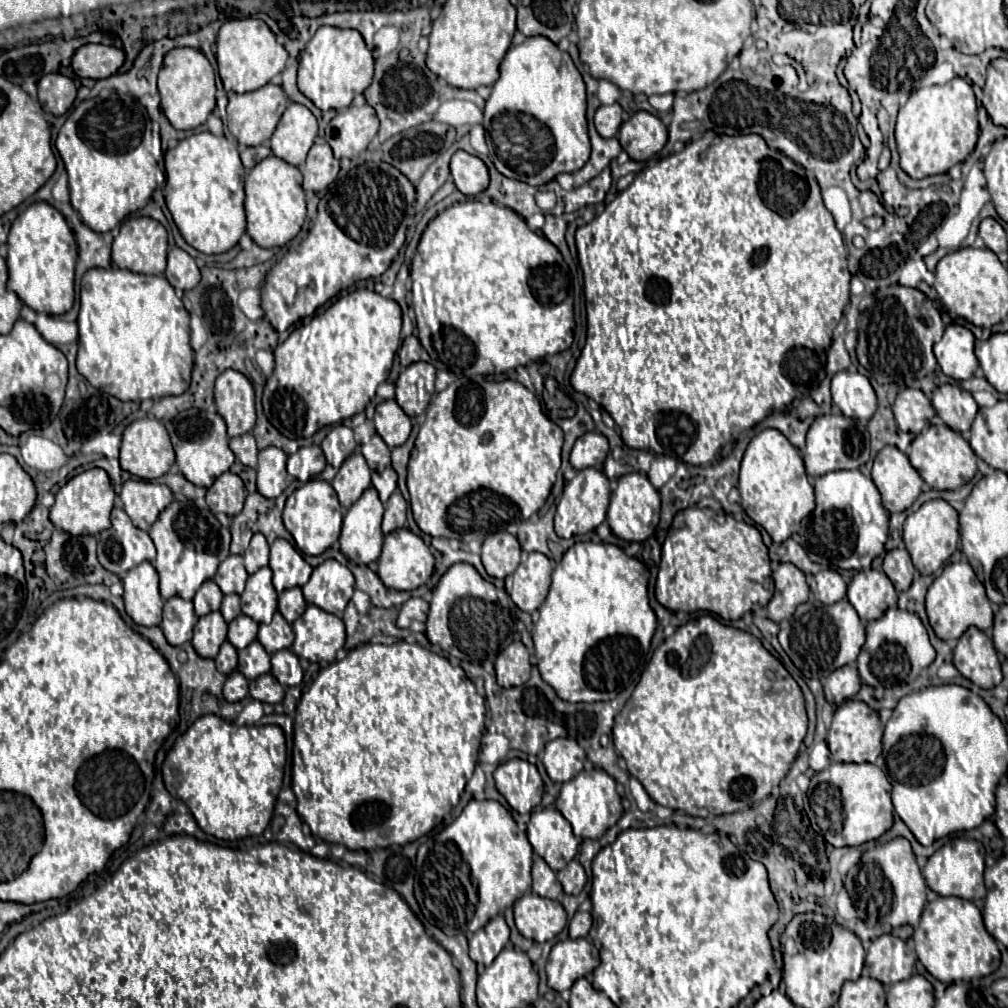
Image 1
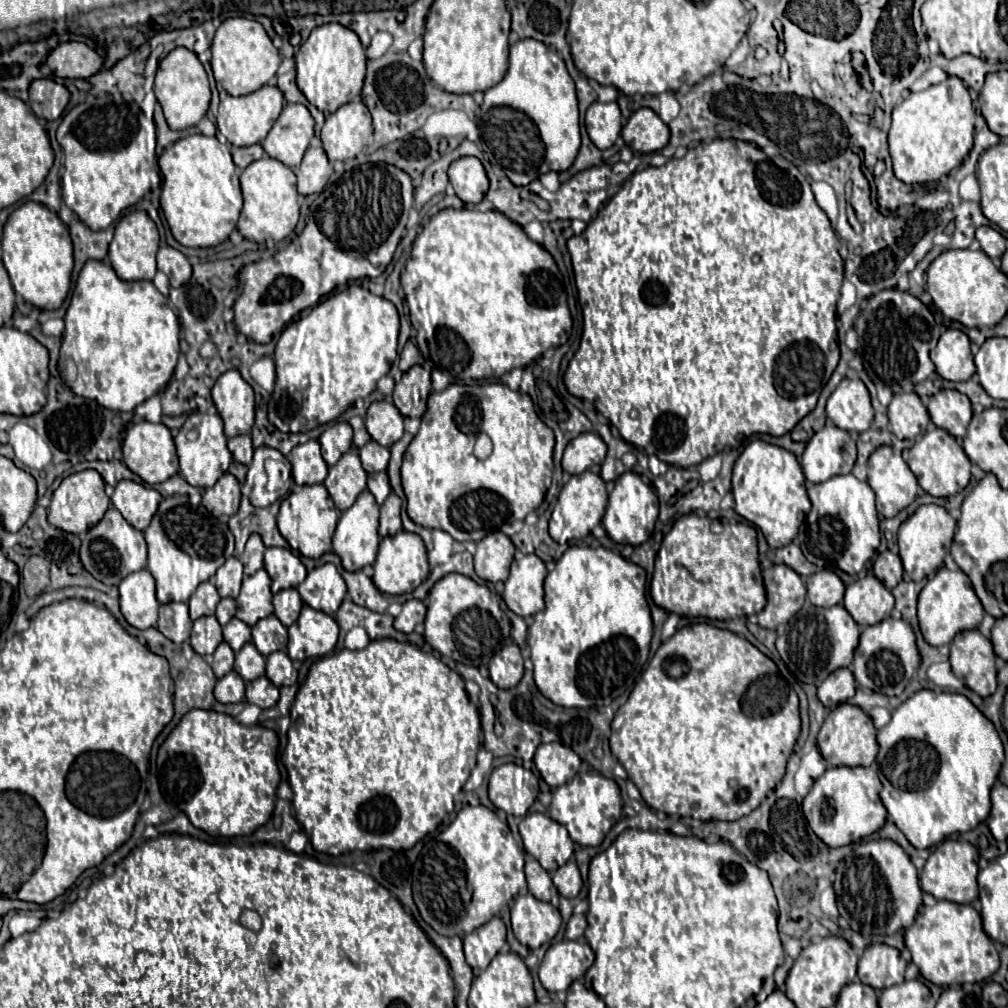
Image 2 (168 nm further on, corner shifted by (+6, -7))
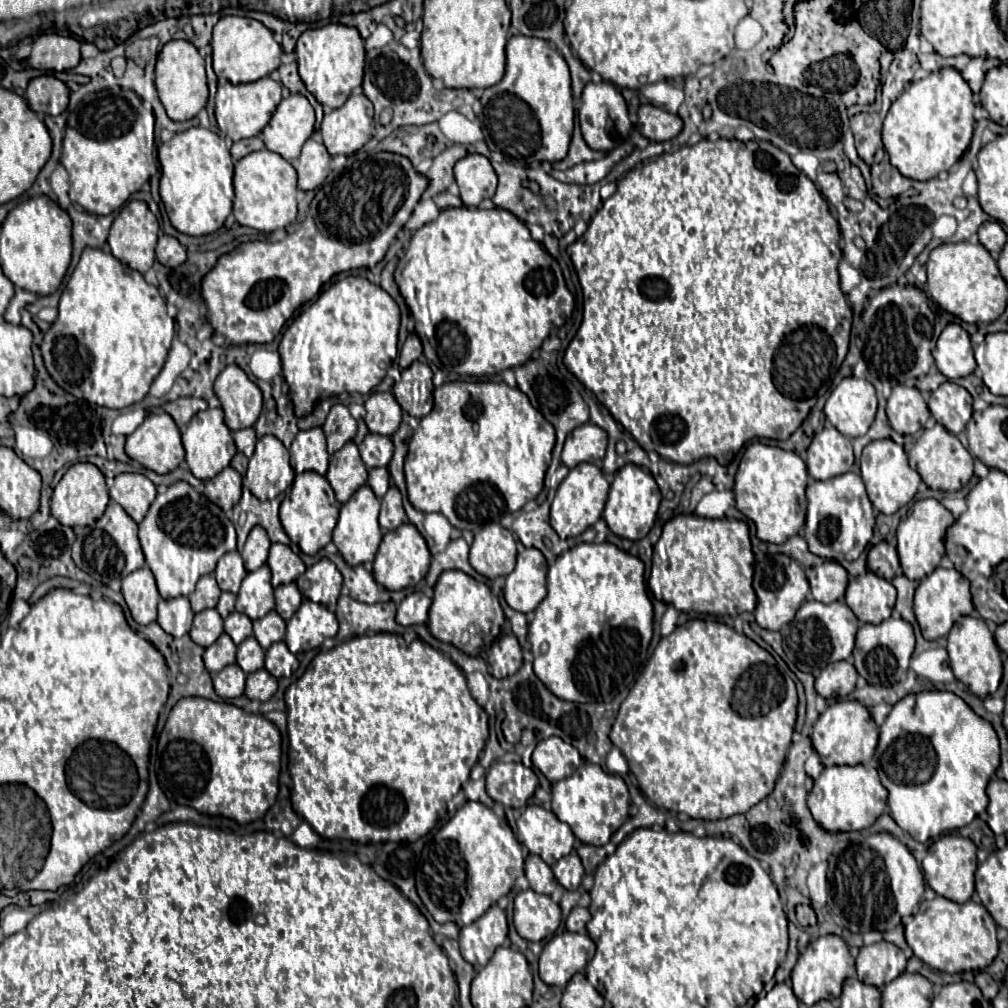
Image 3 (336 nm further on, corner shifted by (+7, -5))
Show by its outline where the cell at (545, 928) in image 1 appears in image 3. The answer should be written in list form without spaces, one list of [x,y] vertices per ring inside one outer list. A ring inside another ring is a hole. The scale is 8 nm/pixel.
[[[527,889],[515,897],[513,923],[523,939],[543,941],[557,931],[561,923],[561,909],[549,895]]]

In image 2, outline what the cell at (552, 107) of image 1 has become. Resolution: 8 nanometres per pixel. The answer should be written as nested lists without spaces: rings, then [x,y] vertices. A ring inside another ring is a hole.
[[[520,39],[510,47],[506,77],[484,93],[484,103],[480,107],[478,119],[482,141],[492,149],[496,161],[500,163],[504,175],[516,185],[526,187],[548,171],[562,173],[572,167],[581,146],[580,119],[578,119],[578,99],[574,81],[566,71],[562,57],[558,57],[550,47],[536,39]]]

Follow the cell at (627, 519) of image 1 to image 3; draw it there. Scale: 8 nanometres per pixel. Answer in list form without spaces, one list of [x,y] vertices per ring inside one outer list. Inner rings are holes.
[[[629,463],[625,467],[621,467],[615,473],[615,479],[611,483],[611,491],[609,491],[609,499],[605,503],[605,511],[603,511],[603,519],[607,521],[609,529],[625,539],[643,539],[657,517],[657,509],[661,503],[661,491],[653,479],[651,473],[647,473],[645,469]]]

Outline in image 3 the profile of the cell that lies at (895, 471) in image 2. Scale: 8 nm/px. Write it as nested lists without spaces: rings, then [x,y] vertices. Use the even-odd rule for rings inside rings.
[[[879,439],[875,443],[869,443],[863,449],[861,455],[861,479],[865,481],[867,495],[873,503],[873,507],[885,515],[893,515],[897,509],[907,505],[921,483],[921,477],[915,469],[909,467],[907,455],[901,445],[897,445],[893,439]]]

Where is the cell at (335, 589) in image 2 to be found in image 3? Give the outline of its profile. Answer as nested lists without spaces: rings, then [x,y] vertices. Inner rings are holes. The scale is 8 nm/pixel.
[[[329,559],[317,561],[297,579],[297,587],[301,595],[325,607],[335,605],[335,599],[339,597],[341,591],[341,583],[343,577],[339,575],[337,567]]]

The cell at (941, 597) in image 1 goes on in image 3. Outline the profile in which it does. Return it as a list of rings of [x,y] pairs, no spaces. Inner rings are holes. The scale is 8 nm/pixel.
[[[937,567],[931,575],[927,575],[919,583],[919,587],[915,591],[913,609],[915,609],[915,617],[917,617],[917,623],[919,623],[921,633],[923,633],[925,639],[945,637],[949,633],[949,629],[953,627],[955,619],[959,619],[959,615],[969,615],[973,611],[969,581],[955,569]]]

